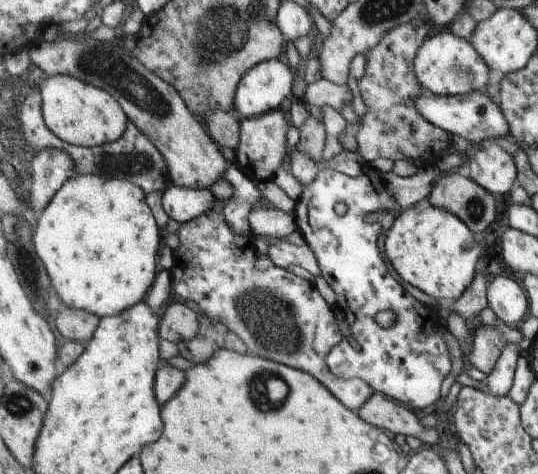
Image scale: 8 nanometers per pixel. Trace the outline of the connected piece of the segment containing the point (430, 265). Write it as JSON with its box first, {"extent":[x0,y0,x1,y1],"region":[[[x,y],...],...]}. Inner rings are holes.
{"extent":[385,198,483,303],"region":[[[427,198],[416,206],[400,212],[388,230],[385,247],[389,263],[404,281],[427,295],[435,297],[440,303],[452,303],[463,297],[467,288],[474,283],[475,270],[483,254],[483,248],[479,248],[479,242],[479,236],[469,229],[465,221],[449,210],[433,205]]]}

